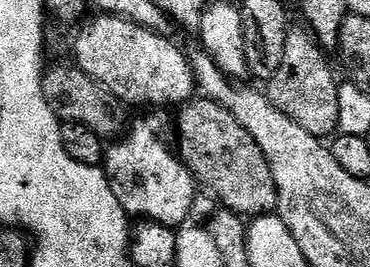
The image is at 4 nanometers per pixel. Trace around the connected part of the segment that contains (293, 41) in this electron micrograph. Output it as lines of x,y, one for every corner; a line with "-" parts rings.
306,27
292,28
285,39
285,47
266,78
267,98
297,127
309,131
309,135
327,139
339,129
339,86
335,73
327,62
325,50

